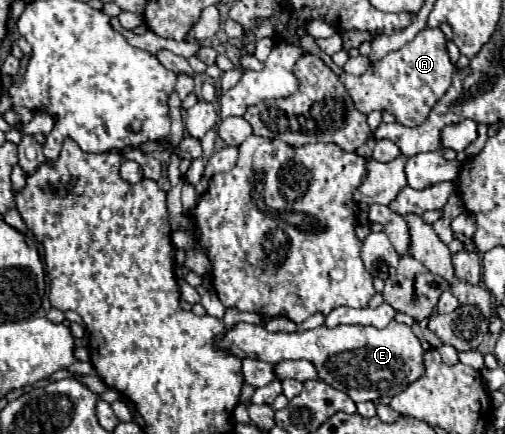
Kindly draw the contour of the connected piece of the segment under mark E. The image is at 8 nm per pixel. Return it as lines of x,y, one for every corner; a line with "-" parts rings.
396,321
384,329
362,325
338,325
330,329
322,325
304,333
268,333
264,325
236,323
222,337
216,337
216,347
240,359
254,359
256,353
260,361
268,363
280,363
282,359
308,359
316,365
322,381
348,393
356,403
394,397
424,373
424,349
418,337
408,325

